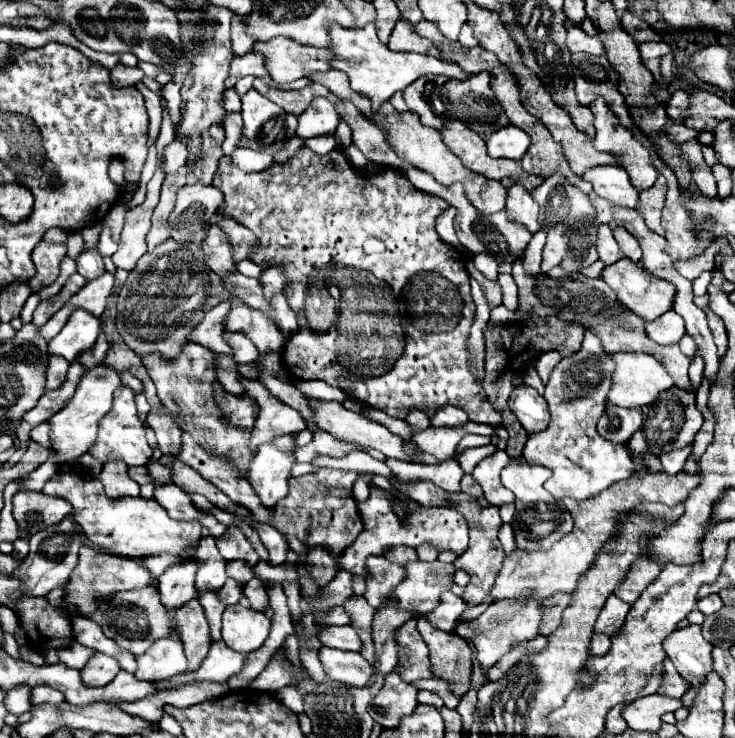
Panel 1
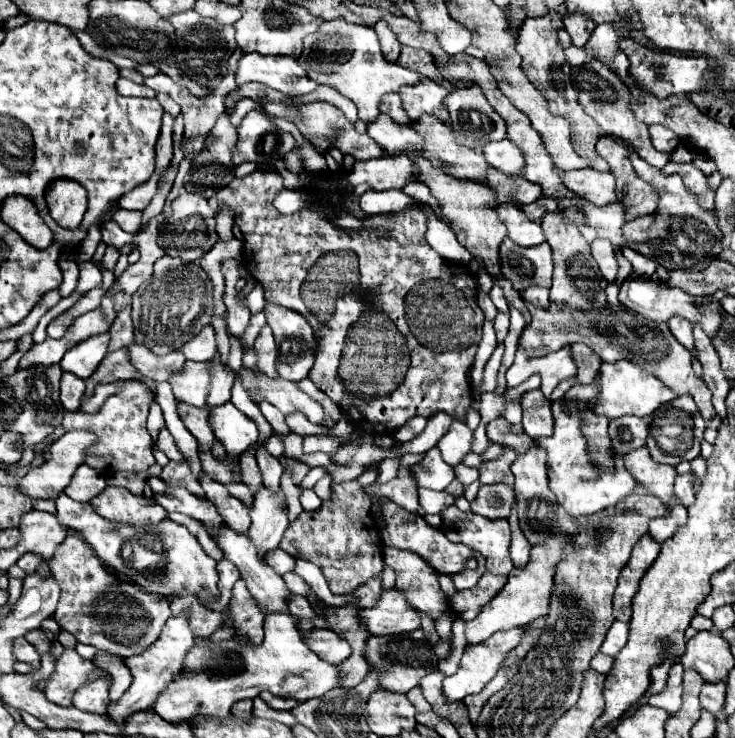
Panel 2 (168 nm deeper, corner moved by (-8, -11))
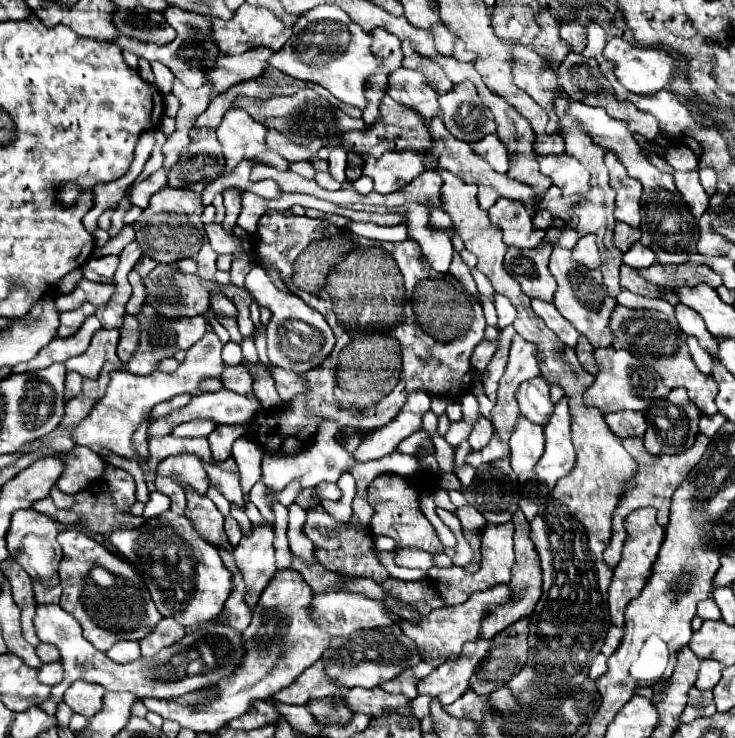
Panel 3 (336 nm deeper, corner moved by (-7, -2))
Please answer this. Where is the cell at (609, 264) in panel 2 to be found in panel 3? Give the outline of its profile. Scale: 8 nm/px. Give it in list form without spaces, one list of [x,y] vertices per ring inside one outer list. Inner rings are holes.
[[[587,234],[587,236],[579,238],[577,246],[573,248],[573,262],[579,262],[581,266],[587,266],[589,270],[599,268],[601,258],[599,258],[599,250],[597,250],[593,234]]]

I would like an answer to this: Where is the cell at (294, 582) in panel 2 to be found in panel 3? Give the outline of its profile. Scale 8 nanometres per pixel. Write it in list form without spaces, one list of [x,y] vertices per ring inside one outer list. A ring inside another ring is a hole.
[[[315,662],[291,686],[277,692],[275,700],[283,704],[307,704],[309,698],[327,698],[333,694],[341,696],[341,686],[325,676],[321,662]]]

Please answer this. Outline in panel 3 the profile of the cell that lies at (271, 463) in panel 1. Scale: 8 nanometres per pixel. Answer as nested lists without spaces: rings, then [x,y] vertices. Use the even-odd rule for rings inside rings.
[[[265,522],[263,526],[253,526],[251,536],[243,536],[239,546],[233,548],[235,562],[243,570],[243,582],[247,586],[247,606],[253,612],[259,594],[267,588],[267,582],[275,576],[275,548],[273,548],[273,528]]]

